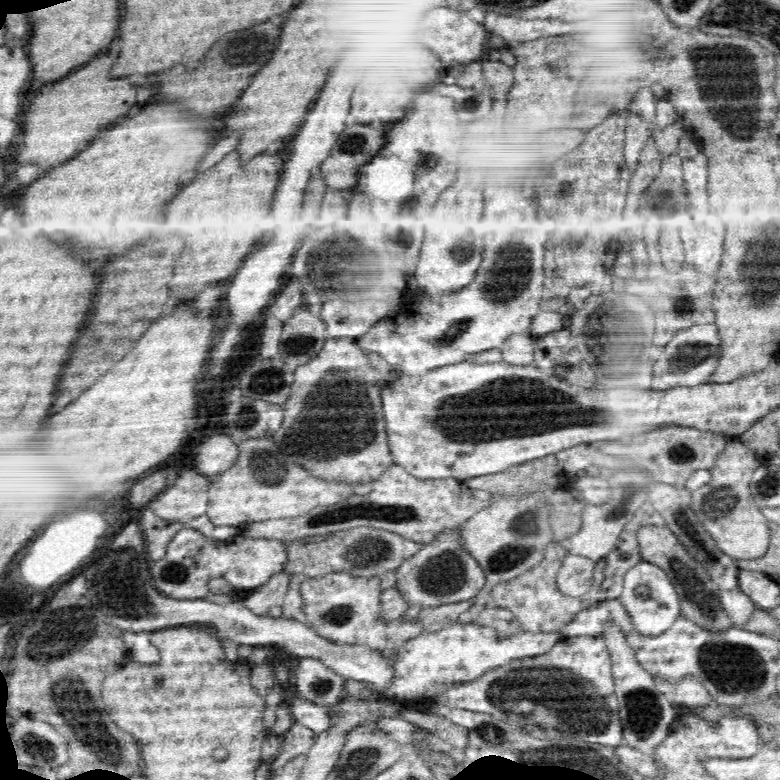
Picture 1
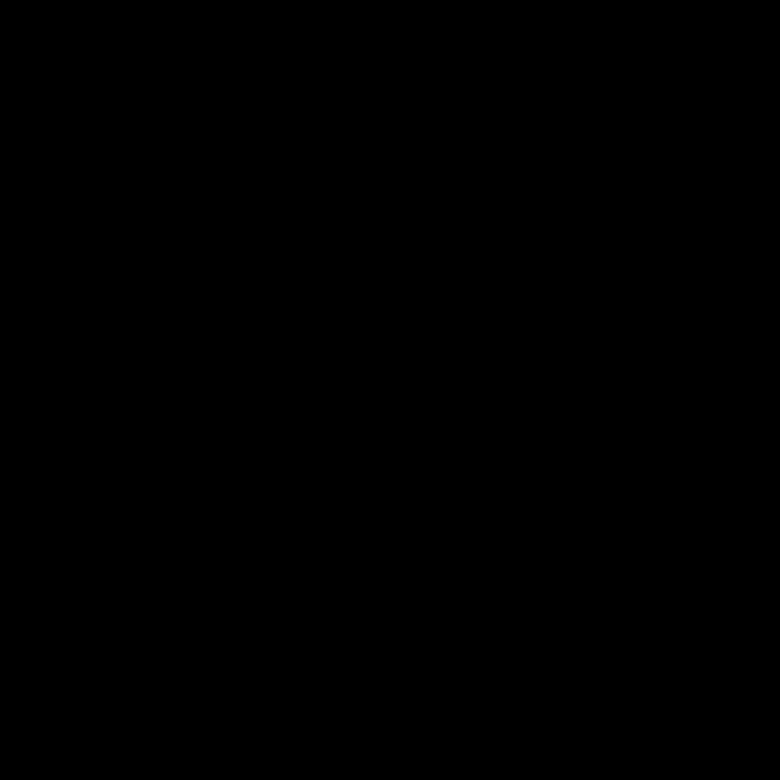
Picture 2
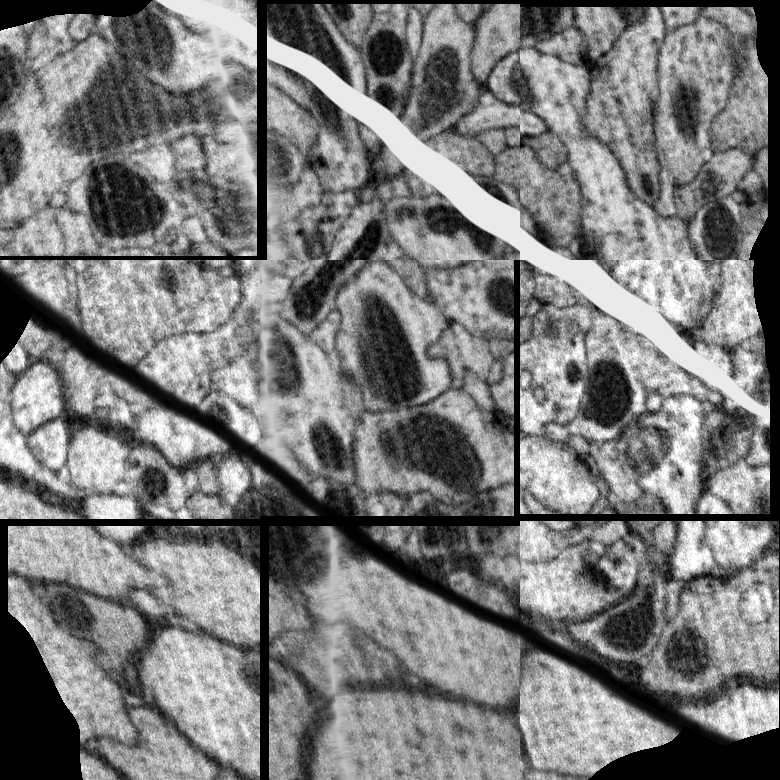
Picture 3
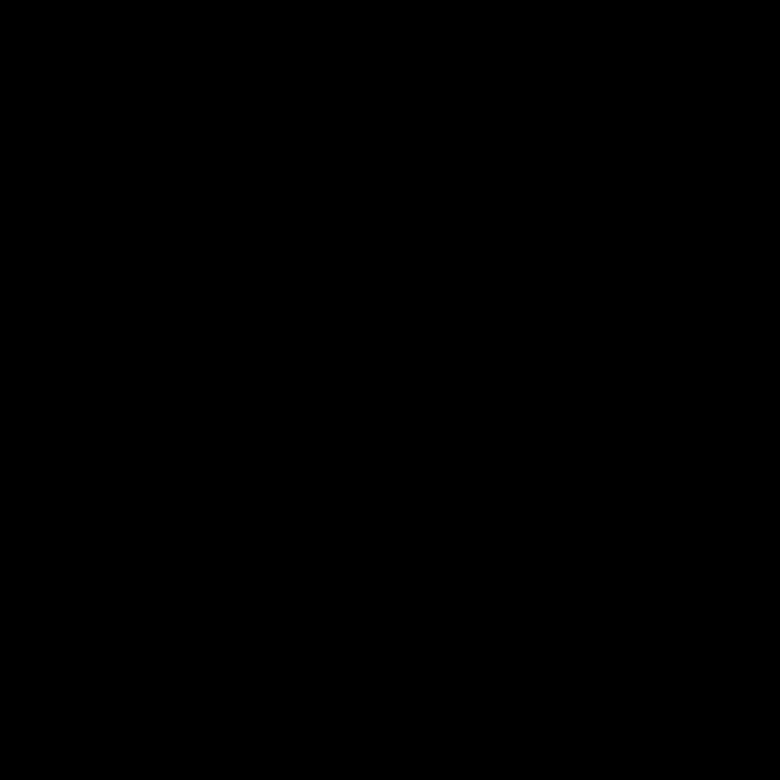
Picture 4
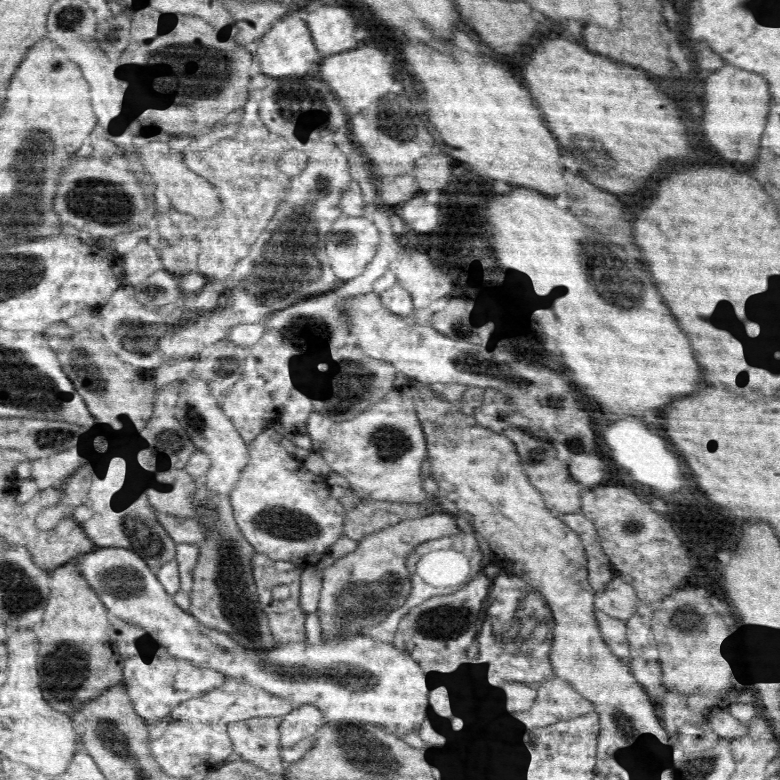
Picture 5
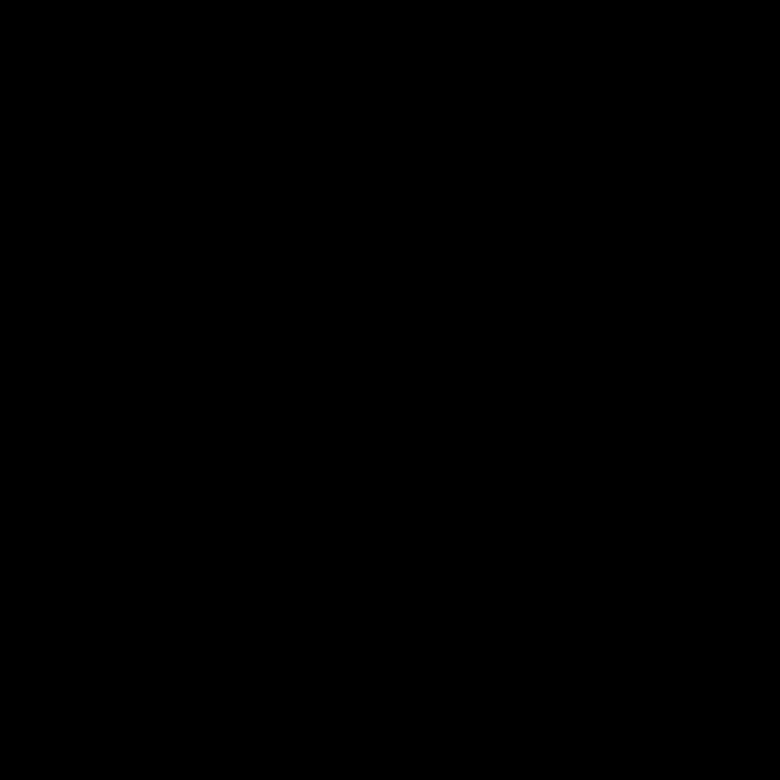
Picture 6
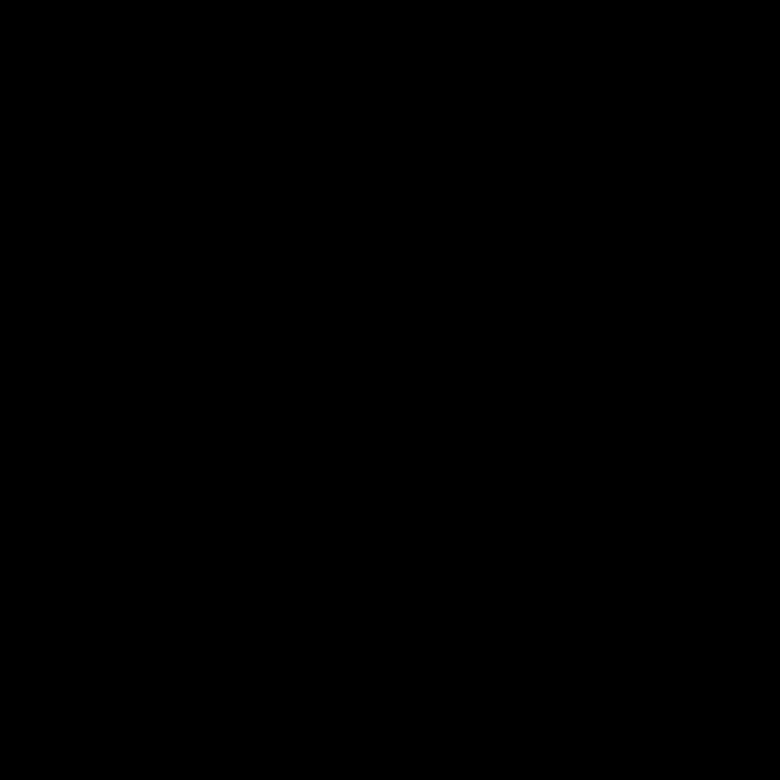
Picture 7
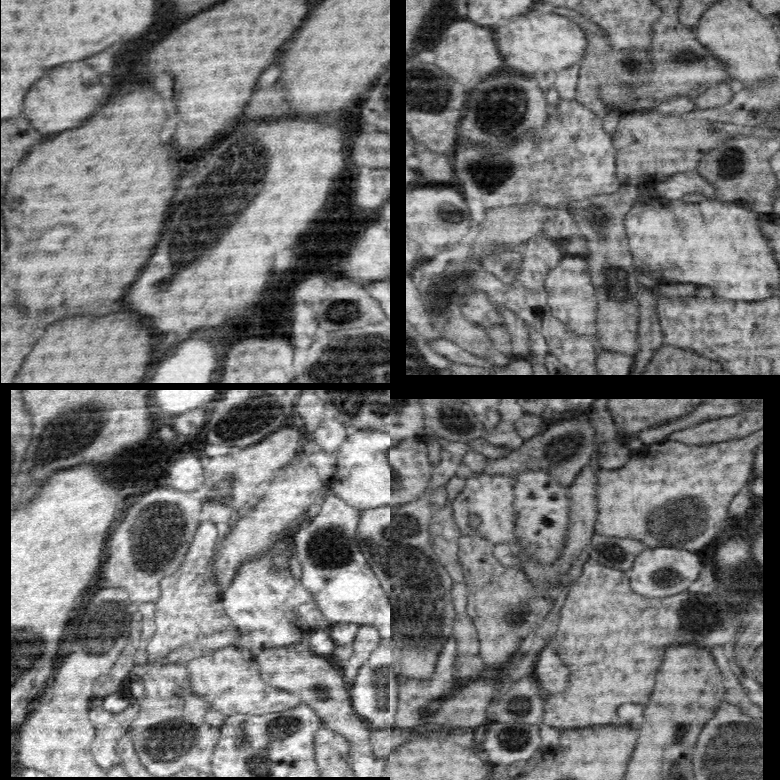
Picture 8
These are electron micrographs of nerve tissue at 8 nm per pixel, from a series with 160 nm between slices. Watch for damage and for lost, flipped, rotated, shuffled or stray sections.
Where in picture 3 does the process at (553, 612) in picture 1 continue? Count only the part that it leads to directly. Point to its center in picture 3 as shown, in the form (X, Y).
(553, 197)

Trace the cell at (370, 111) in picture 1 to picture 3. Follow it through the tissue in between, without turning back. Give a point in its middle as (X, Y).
(95, 458)

